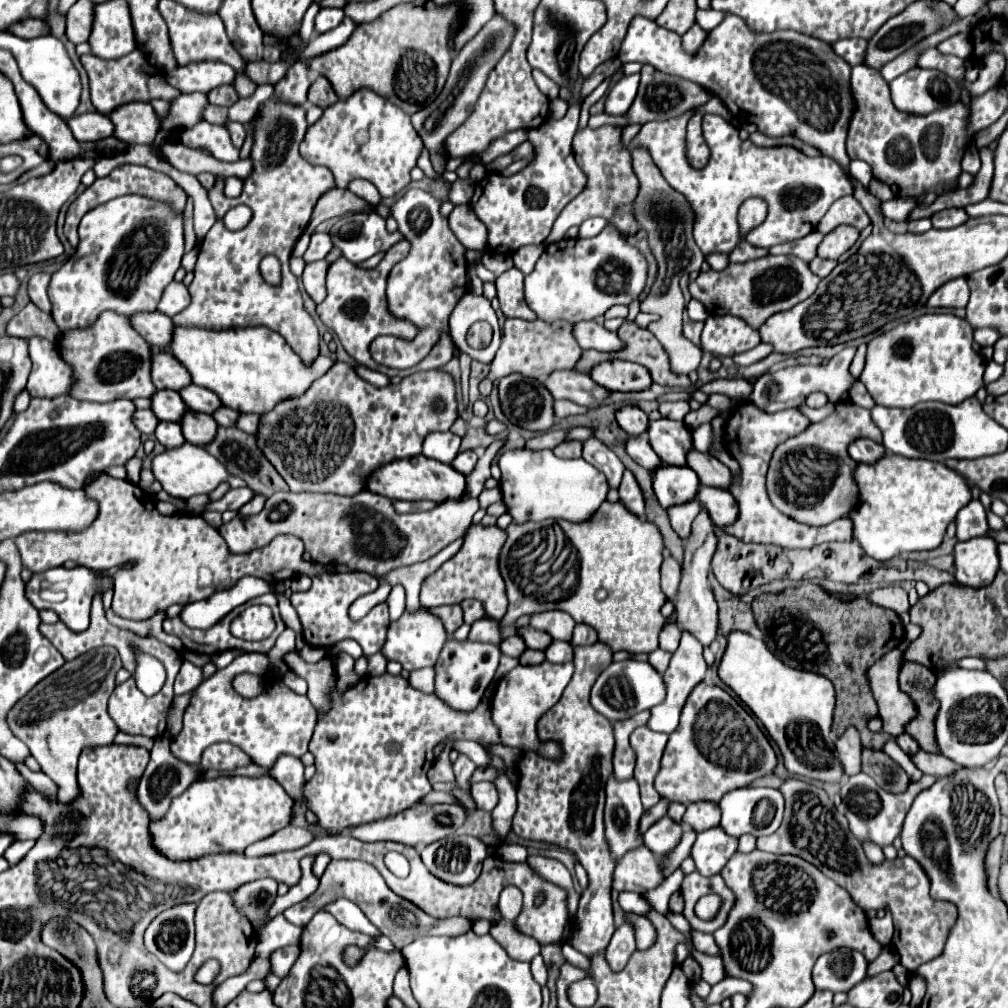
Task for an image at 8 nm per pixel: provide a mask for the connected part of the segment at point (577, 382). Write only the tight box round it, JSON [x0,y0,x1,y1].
[544,370,610,408]

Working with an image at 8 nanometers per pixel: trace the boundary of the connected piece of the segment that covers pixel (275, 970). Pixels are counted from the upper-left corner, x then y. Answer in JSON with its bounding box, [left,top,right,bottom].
[270,946,300,978]

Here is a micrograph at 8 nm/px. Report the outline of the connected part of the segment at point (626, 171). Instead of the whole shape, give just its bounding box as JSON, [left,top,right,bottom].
[546,125,638,244]

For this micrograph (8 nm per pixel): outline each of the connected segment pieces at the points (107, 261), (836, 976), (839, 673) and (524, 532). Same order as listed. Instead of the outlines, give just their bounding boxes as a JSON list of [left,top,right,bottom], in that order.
[[48,196,184,332],[814,948,868,992],[752,584,902,750],[500,500,666,654]]

